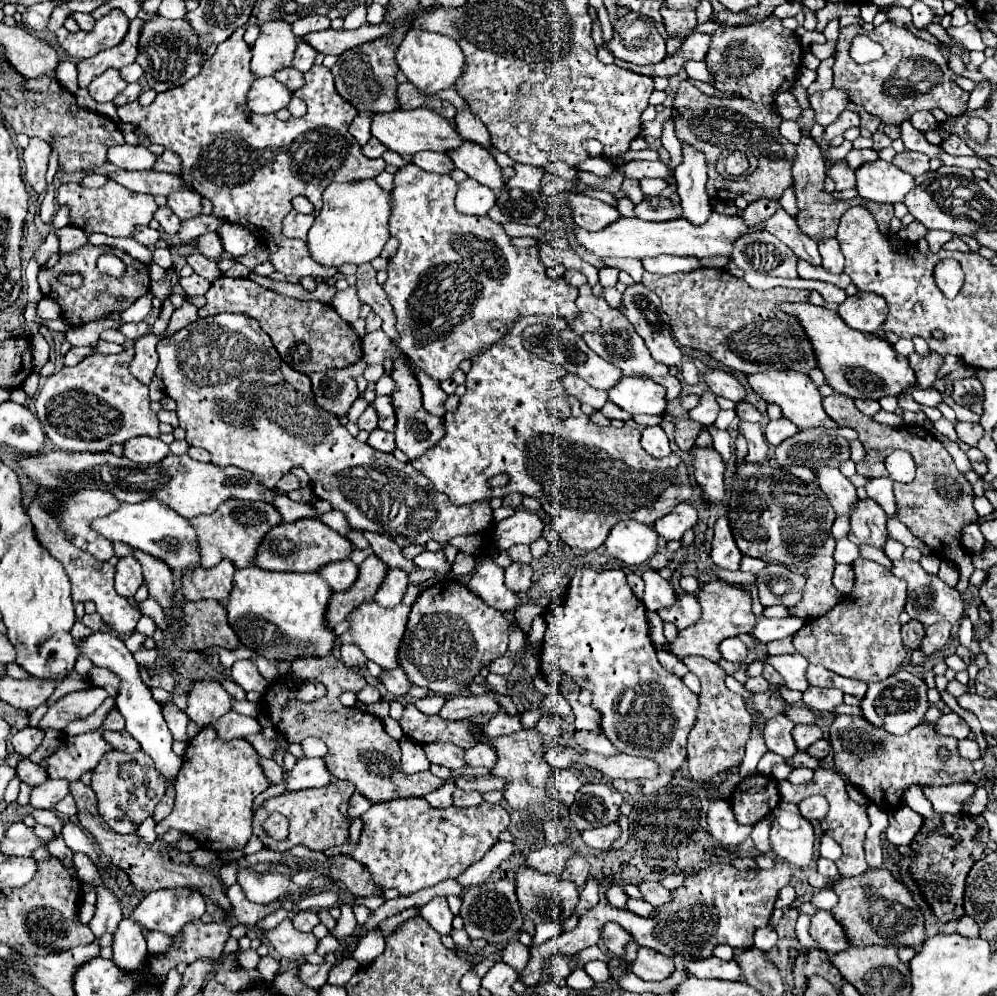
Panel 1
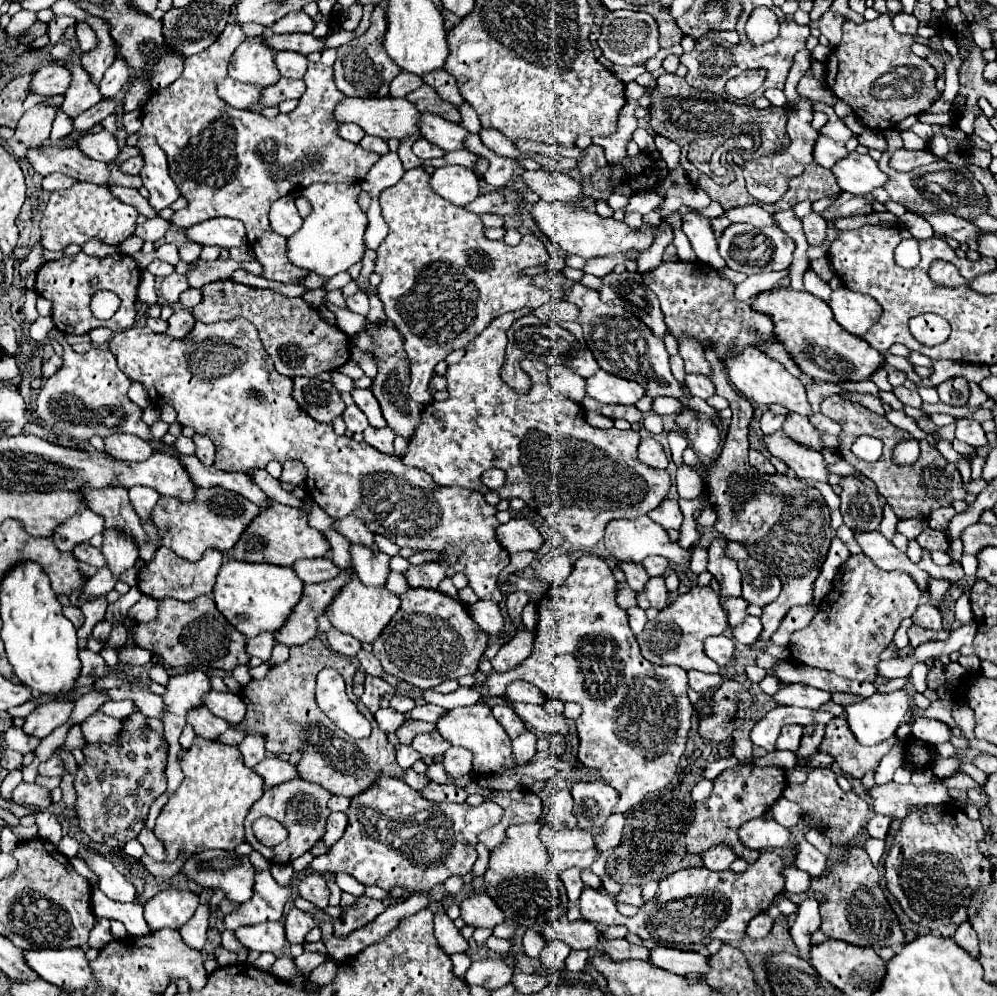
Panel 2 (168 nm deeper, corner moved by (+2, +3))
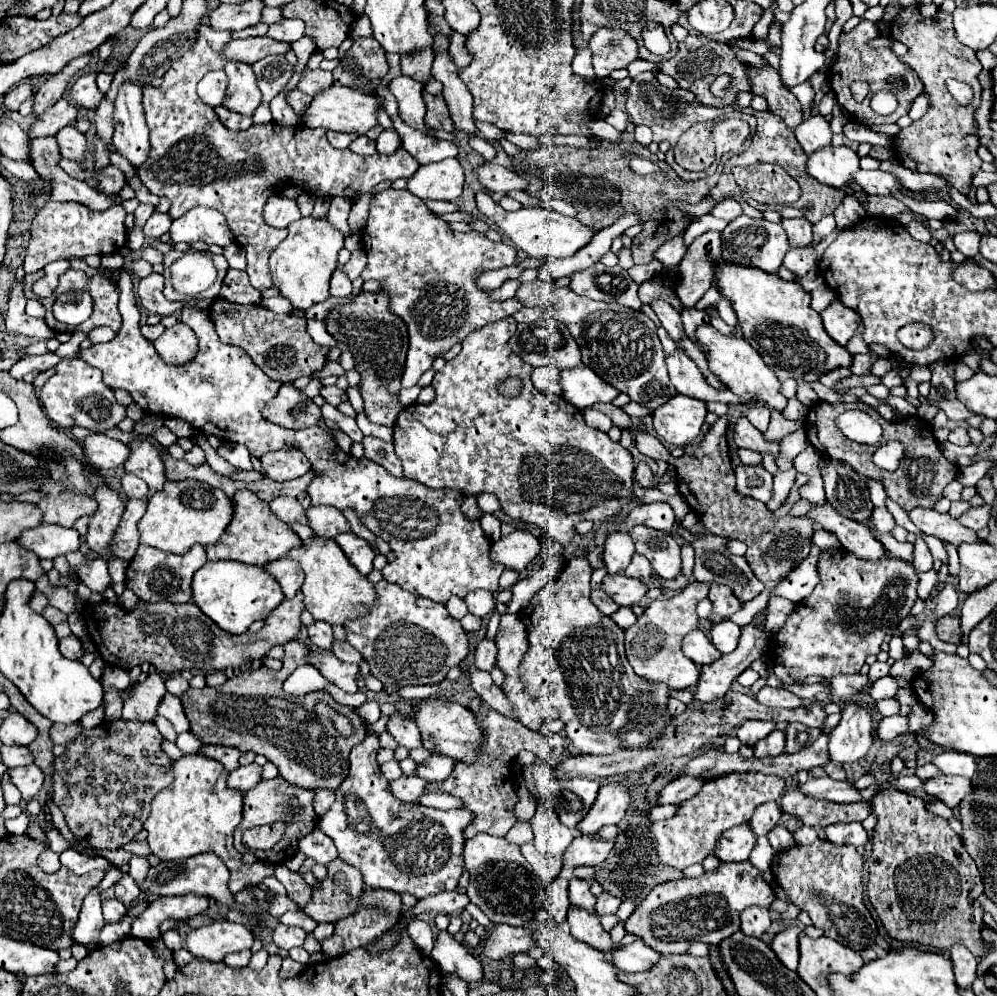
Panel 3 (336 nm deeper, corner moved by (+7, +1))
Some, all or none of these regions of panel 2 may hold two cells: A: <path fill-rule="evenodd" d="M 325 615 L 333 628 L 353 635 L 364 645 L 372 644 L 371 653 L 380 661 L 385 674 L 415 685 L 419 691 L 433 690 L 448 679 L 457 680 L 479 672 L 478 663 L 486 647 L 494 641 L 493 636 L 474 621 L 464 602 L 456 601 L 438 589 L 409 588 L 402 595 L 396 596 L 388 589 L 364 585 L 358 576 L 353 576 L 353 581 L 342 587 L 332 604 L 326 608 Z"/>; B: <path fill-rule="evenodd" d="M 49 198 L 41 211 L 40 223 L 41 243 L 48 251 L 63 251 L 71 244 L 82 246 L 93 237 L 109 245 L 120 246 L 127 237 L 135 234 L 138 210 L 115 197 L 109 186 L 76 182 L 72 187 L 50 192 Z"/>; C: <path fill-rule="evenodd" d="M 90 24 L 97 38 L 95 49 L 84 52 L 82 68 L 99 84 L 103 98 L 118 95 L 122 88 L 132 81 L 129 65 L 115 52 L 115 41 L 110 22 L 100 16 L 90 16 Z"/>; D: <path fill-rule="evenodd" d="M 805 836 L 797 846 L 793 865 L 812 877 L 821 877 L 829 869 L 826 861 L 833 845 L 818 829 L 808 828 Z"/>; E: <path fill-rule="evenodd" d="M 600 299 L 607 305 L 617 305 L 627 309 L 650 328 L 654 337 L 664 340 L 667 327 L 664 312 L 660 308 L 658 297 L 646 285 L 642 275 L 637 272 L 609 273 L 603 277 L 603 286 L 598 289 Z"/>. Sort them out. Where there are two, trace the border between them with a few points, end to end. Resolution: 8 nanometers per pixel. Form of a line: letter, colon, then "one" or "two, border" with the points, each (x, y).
A: two, border (399, 596), (399, 607), (372, 644)
B: one
C: two, border (118, 57), (103, 73), (99, 84)
D: two, border (805, 840), (813, 844), (826, 856)
E: one

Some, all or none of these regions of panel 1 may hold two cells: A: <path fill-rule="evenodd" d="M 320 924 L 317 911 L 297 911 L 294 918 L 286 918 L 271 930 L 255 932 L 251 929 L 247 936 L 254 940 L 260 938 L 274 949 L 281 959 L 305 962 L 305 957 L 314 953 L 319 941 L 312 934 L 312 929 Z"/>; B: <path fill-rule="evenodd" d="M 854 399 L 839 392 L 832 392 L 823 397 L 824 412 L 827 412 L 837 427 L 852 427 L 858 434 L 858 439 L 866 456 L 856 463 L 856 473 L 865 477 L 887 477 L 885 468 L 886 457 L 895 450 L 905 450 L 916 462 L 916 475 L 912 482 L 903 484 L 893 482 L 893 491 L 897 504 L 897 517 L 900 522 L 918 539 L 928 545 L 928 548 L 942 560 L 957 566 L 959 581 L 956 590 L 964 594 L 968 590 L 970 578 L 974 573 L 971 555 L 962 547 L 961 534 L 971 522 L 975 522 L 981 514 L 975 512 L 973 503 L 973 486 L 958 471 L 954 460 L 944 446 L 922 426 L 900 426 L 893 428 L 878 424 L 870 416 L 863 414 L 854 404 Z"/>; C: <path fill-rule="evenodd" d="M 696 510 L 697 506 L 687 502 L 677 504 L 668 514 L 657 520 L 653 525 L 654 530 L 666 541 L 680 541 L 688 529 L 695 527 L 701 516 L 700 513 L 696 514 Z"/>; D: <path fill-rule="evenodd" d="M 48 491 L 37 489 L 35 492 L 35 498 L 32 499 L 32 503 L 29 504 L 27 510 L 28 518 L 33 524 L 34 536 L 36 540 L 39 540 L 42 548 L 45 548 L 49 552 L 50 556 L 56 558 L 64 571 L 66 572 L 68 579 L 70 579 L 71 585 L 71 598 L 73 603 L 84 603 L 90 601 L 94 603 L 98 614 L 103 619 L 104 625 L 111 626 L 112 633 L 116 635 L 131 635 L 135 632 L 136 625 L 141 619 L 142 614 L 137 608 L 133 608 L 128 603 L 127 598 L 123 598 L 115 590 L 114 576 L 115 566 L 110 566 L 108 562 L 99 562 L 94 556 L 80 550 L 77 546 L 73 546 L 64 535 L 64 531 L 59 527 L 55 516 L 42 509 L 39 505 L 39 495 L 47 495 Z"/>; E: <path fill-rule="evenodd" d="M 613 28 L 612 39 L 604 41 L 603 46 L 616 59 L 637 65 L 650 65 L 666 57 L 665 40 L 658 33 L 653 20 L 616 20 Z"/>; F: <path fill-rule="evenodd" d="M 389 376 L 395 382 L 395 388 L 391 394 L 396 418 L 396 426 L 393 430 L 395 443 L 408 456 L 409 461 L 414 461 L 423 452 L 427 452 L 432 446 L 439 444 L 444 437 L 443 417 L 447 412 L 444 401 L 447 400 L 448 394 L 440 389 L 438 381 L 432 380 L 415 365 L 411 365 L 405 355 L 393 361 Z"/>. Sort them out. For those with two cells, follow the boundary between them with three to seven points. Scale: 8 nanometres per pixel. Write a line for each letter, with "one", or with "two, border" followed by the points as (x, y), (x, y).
A: two, border (291, 919), (295, 929), (311, 932)
B: one
C: one
D: one
E: one
F: two, border (411, 365), (410, 367), (419, 385), (423, 406), (432, 414), (442, 418)

